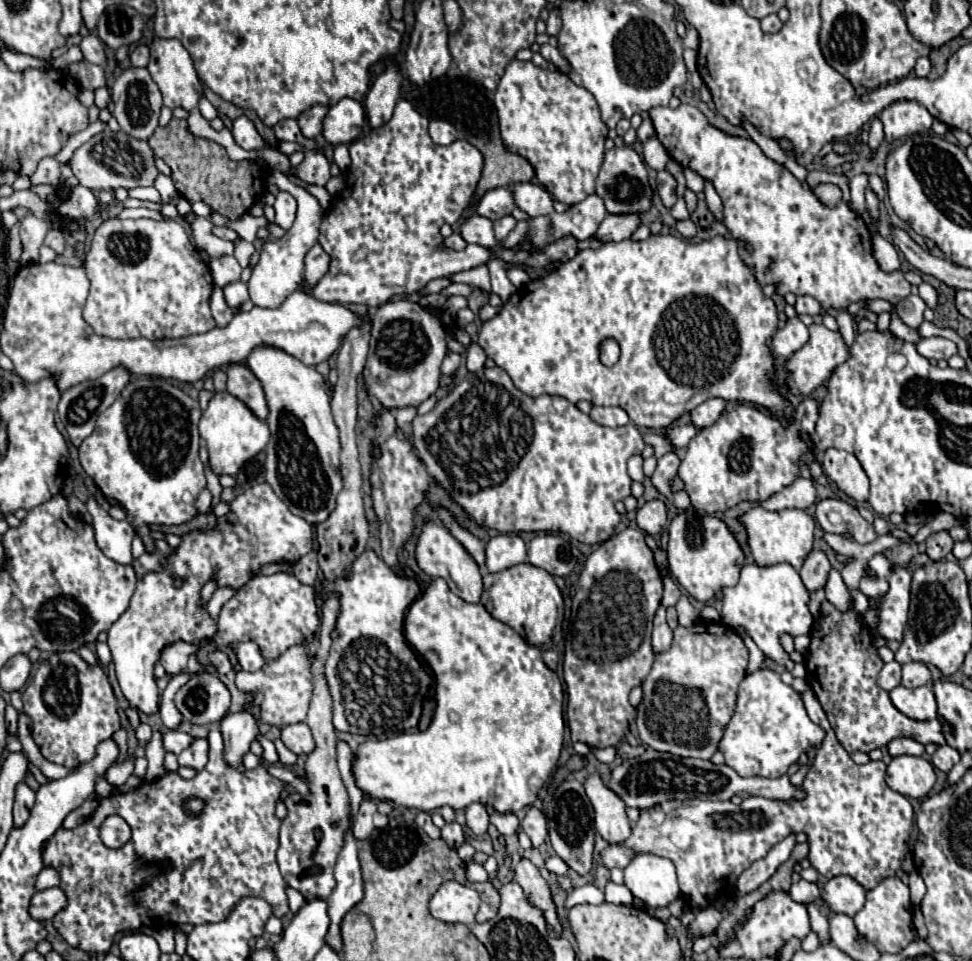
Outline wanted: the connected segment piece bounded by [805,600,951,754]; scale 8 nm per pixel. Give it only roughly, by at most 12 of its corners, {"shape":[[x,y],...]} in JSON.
{"shape":[[827,600],[807,682],[841,746],[947,744],[941,718],[901,714],[875,682],[867,624]]}

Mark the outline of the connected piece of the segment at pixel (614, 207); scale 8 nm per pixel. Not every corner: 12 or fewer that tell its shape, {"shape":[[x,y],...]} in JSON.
{"shape":[[631,146],[607,150],[595,194],[609,214],[653,206],[647,166]]}

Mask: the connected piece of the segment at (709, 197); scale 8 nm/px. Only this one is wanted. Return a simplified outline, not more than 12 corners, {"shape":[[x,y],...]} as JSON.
{"shape":[[705,180],[703,192],[711,212],[717,218],[721,214],[721,198],[713,184]]}

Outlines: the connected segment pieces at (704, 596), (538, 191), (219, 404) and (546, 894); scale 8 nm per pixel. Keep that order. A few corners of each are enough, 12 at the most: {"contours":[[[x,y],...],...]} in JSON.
{"contours":[[[677,514],[669,570],[699,602],[735,586],[745,554],[717,516]],[[535,182],[509,190],[529,218],[553,214],[553,198]],[[215,392],[199,422],[215,474],[235,476],[269,442],[239,398]],[[519,860],[515,882],[533,906],[543,910],[549,932],[561,936],[561,924],[549,886],[529,860]]]}

